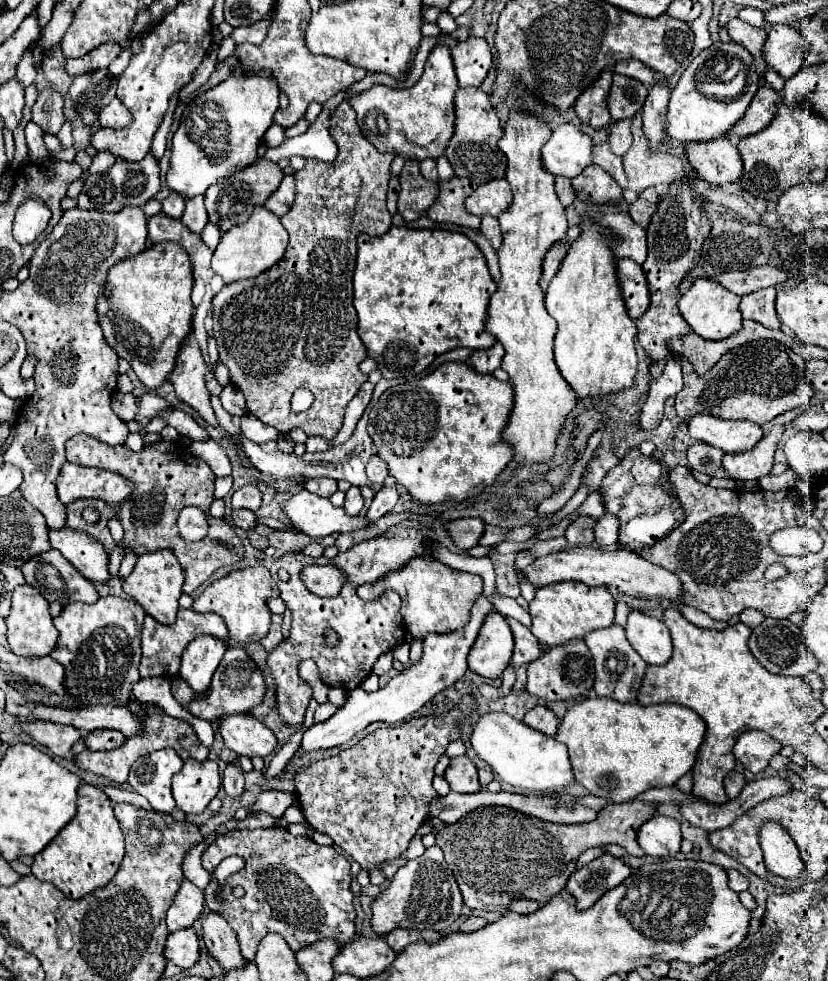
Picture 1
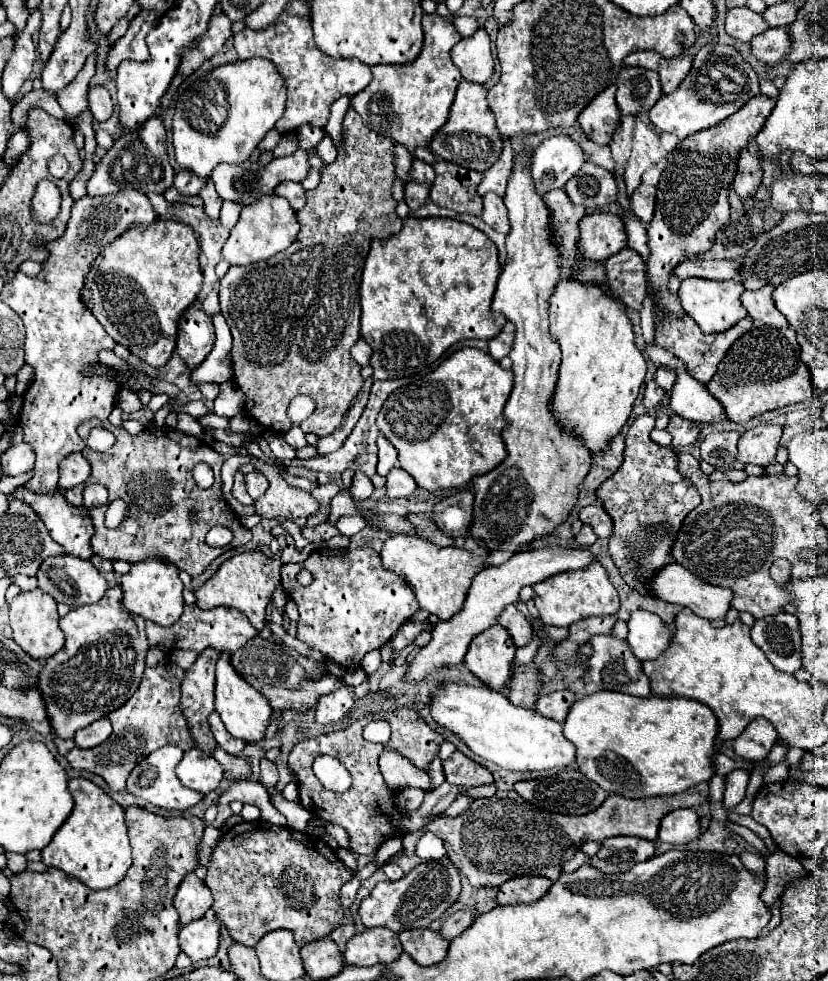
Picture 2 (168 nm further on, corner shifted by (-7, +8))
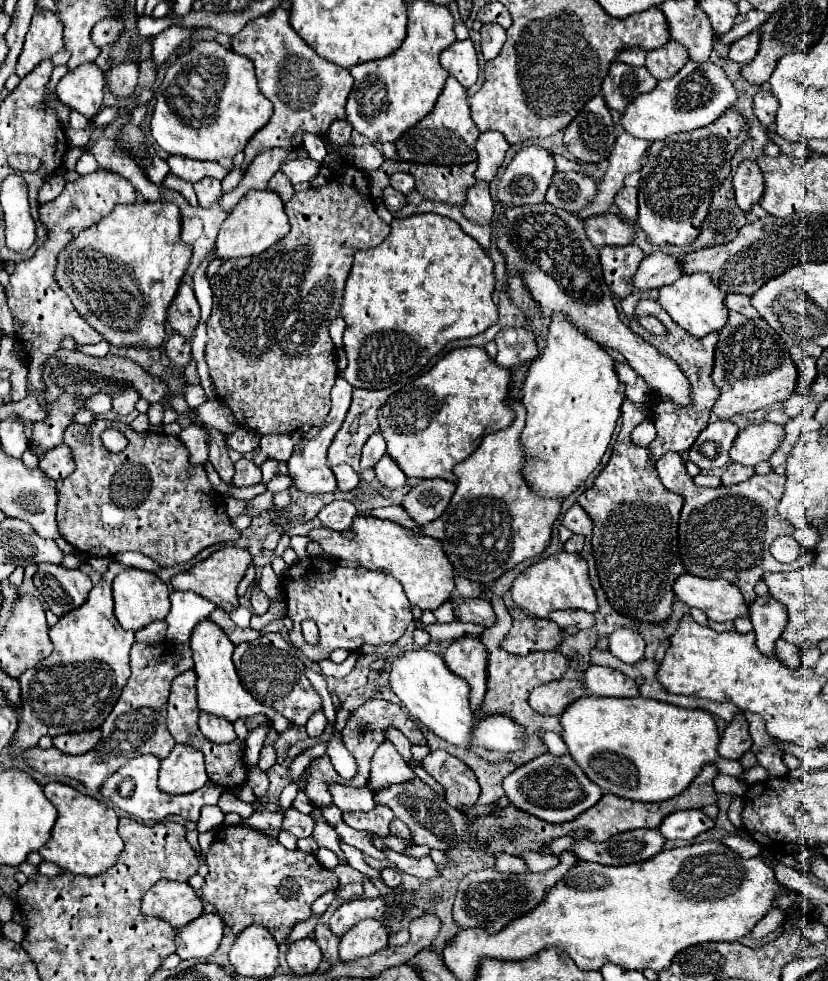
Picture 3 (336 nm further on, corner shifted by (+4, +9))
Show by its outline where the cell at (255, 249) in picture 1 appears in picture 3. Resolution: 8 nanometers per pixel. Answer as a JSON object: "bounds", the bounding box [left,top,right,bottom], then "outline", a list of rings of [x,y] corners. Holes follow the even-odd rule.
{"bounds":[216,191,288,259],"outline":[[[248,191],[240,203],[230,211],[228,219],[222,223],[218,239],[216,239],[216,255],[222,259],[236,259],[258,255],[272,247],[276,241],[286,237],[288,233],[288,217],[284,213],[282,199],[272,191]]]}

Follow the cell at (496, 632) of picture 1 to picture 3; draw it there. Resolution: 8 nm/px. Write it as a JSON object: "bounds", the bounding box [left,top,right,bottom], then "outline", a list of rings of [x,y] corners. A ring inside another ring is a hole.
{"bounds":[444,637,488,709],"outline":[[[462,637],[450,643],[444,653],[446,667],[470,685],[470,707],[480,709],[486,693],[486,657],[488,651],[478,637]]]}

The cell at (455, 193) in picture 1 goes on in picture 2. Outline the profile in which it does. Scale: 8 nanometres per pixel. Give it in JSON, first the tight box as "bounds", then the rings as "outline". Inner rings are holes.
{"bounds":[431,162,483,216],"outline":[[[435,162],[433,166],[437,174],[431,186],[433,204],[459,214],[481,216],[483,204],[481,196],[477,196],[477,186],[483,174],[461,168],[453,162]]]}

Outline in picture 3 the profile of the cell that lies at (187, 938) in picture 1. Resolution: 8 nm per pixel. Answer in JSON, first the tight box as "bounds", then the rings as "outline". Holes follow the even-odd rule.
{"bounds":[176,913,224,959],"outline":[[[204,913],[176,933],[176,953],[180,959],[206,959],[210,957],[224,933],[224,921],[218,913]]]}

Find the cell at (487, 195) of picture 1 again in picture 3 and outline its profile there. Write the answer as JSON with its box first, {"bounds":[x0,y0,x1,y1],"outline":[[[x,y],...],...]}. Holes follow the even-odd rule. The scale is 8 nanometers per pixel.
{"bounds":[476,131,510,183],"outline":[[[498,131],[480,133],[480,137],[476,141],[476,153],[478,153],[476,179],[478,181],[488,181],[488,183],[494,181],[500,165],[504,163],[504,155],[506,155],[508,147],[510,147],[510,143]]]}

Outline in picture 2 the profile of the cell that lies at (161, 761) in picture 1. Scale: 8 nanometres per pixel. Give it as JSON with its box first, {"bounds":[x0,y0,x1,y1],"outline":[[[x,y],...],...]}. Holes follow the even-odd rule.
{"bounds":[127,744,203,810],"outline":[[[167,744],[155,752],[151,752],[143,762],[139,762],[133,772],[129,774],[127,778],[127,790],[139,798],[145,798],[147,802],[151,802],[153,806],[159,806],[159,808],[165,808],[165,810],[187,810],[189,806],[197,804],[203,796],[201,794],[195,794],[193,790],[185,788],[177,774],[175,774],[175,768],[177,764],[181,762],[183,758],[183,750],[175,744]]]}

